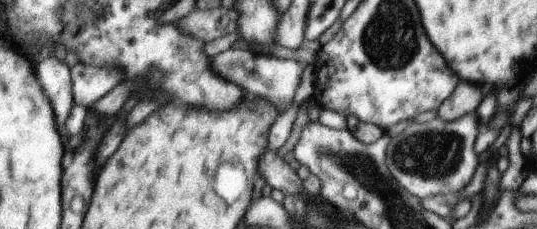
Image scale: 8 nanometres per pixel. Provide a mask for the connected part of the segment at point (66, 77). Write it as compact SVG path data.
M51 55L38 66L38 76L40 86L44 88L44 92L48 92L52 106L56 108L56 122L60 124L60 130L64 130L70 110L74 106L70 68Z

